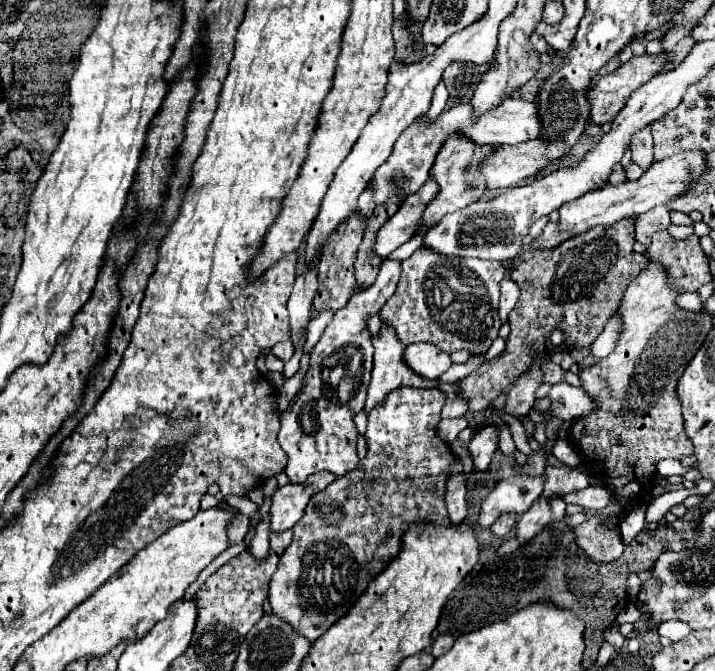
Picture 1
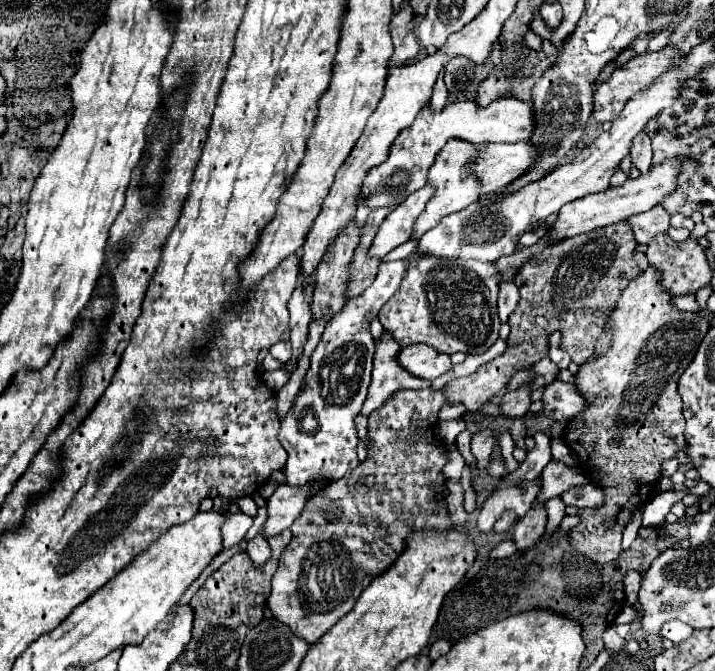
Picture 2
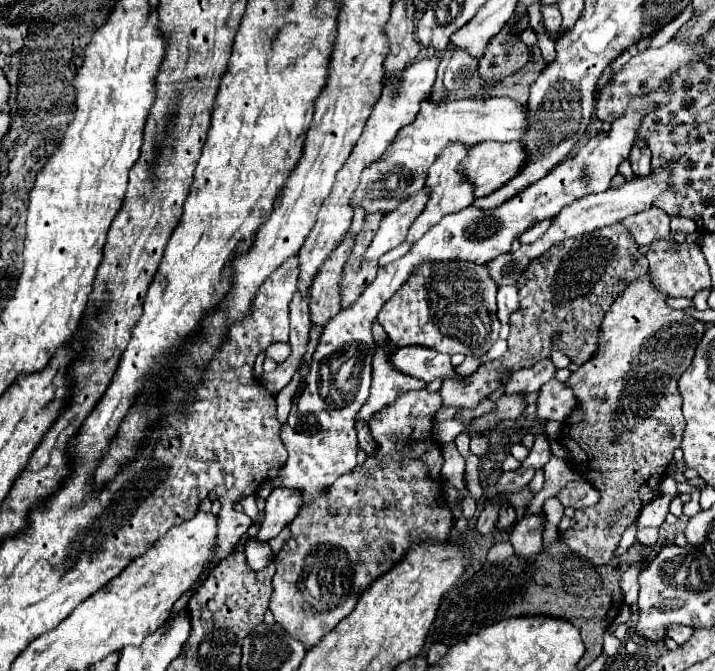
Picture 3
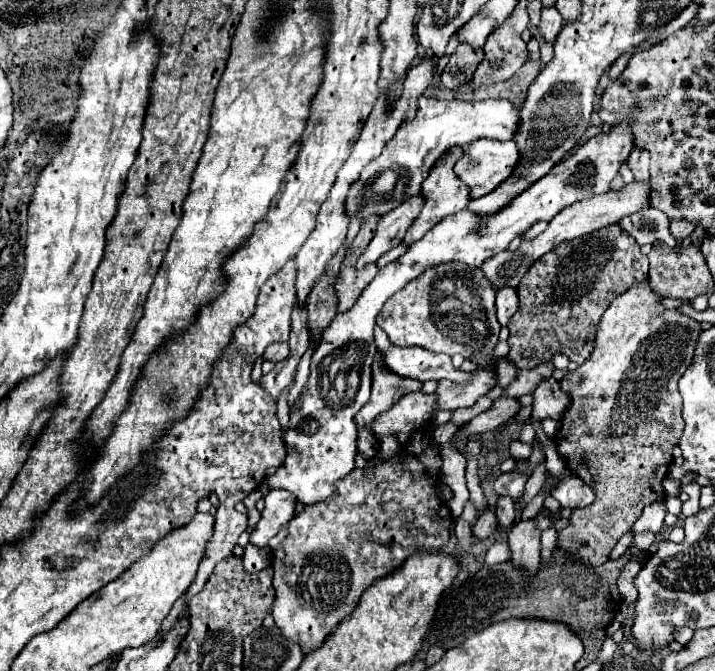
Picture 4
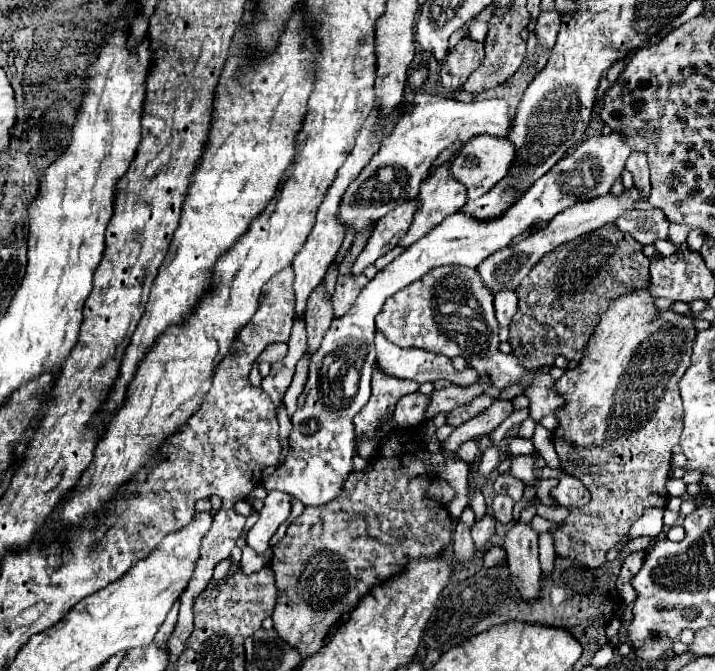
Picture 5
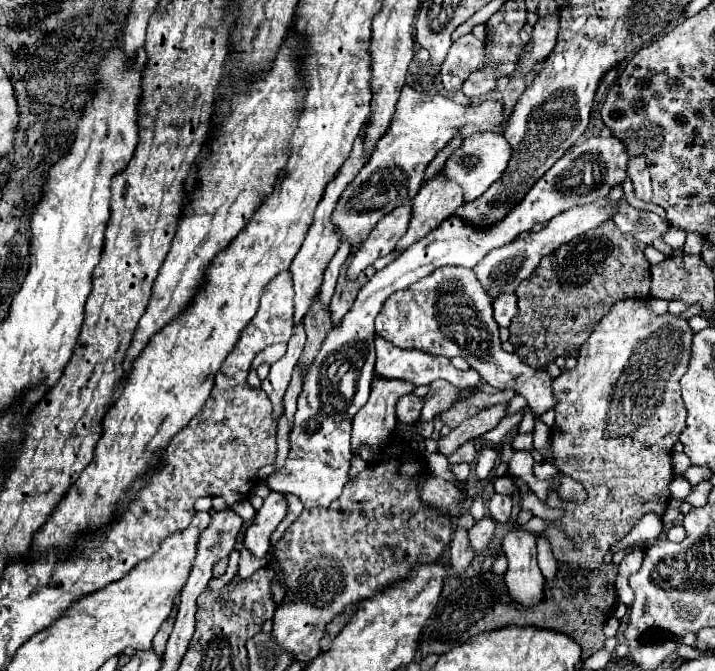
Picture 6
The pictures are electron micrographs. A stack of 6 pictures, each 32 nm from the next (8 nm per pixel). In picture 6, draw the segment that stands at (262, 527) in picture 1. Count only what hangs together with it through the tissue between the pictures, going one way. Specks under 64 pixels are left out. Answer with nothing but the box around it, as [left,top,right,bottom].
[232,548,266,582]

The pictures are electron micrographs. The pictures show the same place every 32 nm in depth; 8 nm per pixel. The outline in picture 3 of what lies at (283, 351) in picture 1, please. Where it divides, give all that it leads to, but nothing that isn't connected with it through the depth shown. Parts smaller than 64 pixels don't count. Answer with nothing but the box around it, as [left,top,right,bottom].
[266,342,290,362]

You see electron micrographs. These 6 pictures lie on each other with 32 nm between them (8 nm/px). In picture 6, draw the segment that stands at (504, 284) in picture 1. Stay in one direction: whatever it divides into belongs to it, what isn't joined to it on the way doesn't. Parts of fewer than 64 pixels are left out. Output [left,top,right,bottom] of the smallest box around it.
[494,294,516,326]

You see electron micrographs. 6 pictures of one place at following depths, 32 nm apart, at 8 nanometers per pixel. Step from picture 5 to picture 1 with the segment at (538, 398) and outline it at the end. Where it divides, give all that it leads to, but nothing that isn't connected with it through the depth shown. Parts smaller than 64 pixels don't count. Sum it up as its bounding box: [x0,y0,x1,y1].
[548,382,596,422]

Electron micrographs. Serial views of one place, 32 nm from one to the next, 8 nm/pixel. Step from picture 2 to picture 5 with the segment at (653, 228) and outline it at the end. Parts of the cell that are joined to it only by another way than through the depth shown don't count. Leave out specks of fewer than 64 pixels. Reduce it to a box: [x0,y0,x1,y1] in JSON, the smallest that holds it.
[616,210,668,244]

